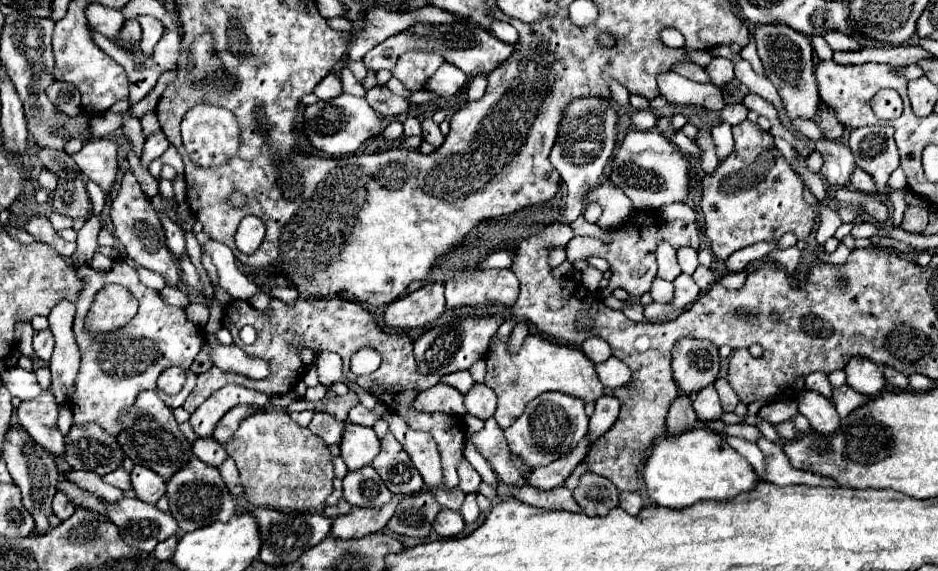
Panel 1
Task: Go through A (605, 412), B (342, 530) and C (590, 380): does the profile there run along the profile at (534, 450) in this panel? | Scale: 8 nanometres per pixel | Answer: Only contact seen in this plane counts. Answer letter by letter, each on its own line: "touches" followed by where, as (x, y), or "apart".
A: touches (587, 428)
B: apart
C: touches (539, 395)

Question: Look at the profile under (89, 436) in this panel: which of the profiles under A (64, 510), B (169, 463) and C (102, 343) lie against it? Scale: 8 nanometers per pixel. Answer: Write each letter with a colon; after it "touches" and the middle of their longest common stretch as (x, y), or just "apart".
A: apart
B: touches (121, 446)
C: touches (98, 425)

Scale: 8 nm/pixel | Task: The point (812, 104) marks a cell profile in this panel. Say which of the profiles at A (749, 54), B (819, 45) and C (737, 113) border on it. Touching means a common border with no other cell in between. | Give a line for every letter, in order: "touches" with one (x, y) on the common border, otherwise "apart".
A: touches (758, 55)
B: touches (812, 48)
C: apart

